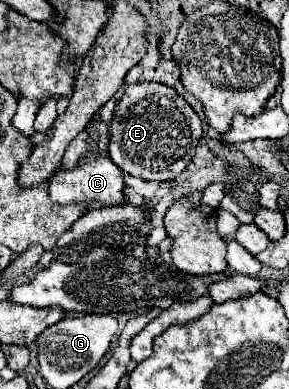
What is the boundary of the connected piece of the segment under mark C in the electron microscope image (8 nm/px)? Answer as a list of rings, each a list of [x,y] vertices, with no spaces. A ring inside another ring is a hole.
[[[97,116],[89,122],[87,130],[87,146],[89,152],[77,162],[77,166],[69,170],[57,170],[49,180],[49,198],[53,204],[71,204],[71,202],[85,202],[87,208],[105,208],[105,206],[121,206],[125,204],[125,180],[123,172],[111,162],[107,154],[107,146],[111,142],[109,122],[99,120]],[[103,144],[103,148],[101,148]]]

